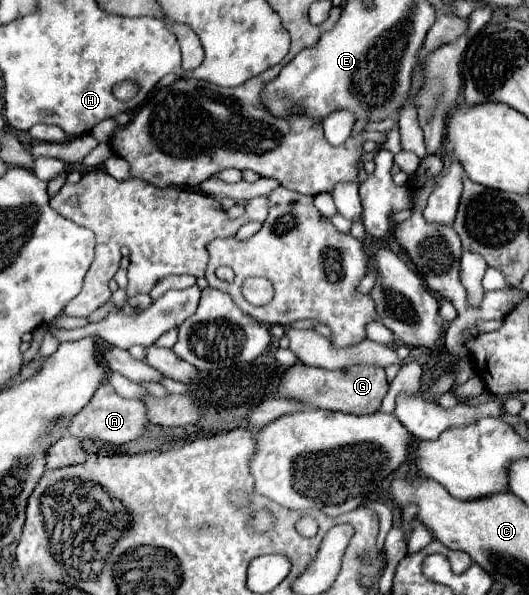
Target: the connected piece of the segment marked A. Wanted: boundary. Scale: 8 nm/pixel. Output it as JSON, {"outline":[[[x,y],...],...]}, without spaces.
{"outline":[[[103,382],[97,392],[93,394],[91,402],[73,416],[69,424],[69,434],[77,438],[89,438],[89,440],[101,440],[109,444],[127,444],[135,438],[139,438],[145,432],[145,406],[141,400],[127,400],[121,398],[107,382]]]}

